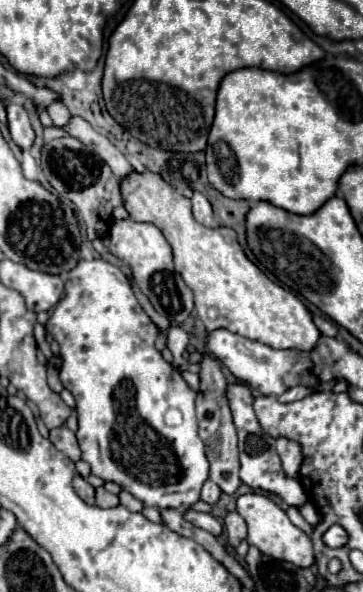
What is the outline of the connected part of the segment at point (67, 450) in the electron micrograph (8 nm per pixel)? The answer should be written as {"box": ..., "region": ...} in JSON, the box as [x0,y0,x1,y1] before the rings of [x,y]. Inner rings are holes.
{"box":[50,427,80,461],"region":[[[56,427],[50,431],[50,441],[52,445],[62,451],[66,457],[70,457],[72,461],[78,461],[80,459],[80,447],[78,447],[78,441],[76,441],[76,435],[68,429],[68,427]]]}

